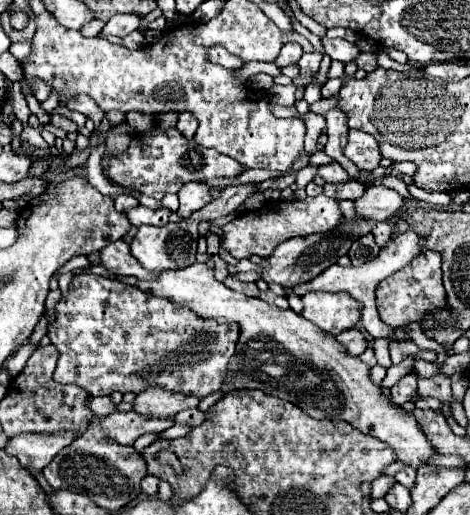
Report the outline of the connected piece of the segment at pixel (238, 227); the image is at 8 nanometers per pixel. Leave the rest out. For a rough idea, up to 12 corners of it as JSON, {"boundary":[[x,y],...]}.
{"boundary":[[326,195],[276,201],[224,225],[236,259],[270,257],[296,235],[334,229]]}

